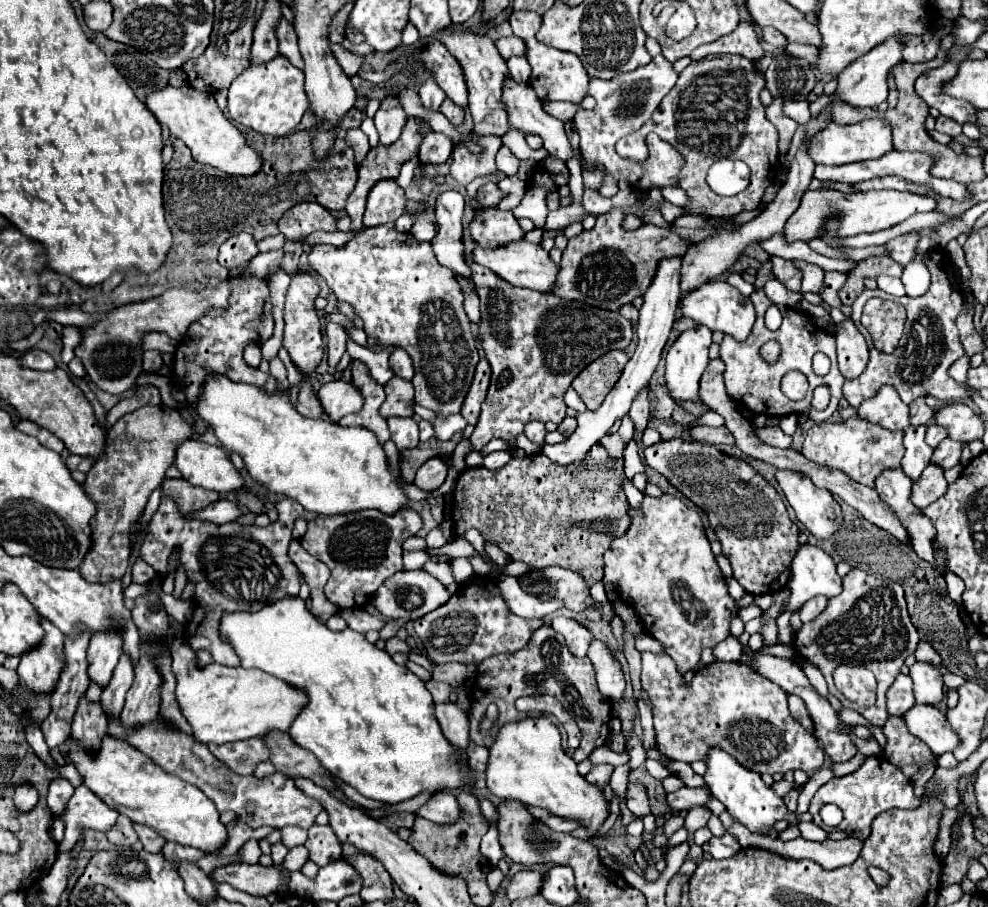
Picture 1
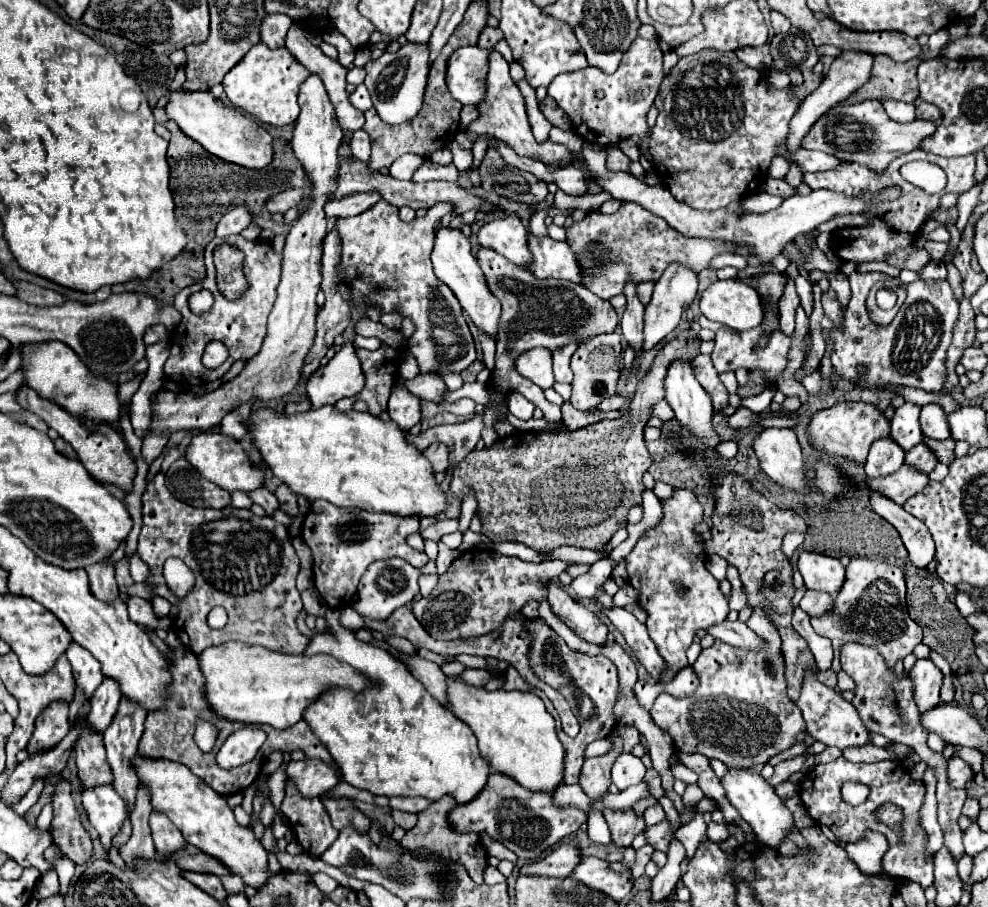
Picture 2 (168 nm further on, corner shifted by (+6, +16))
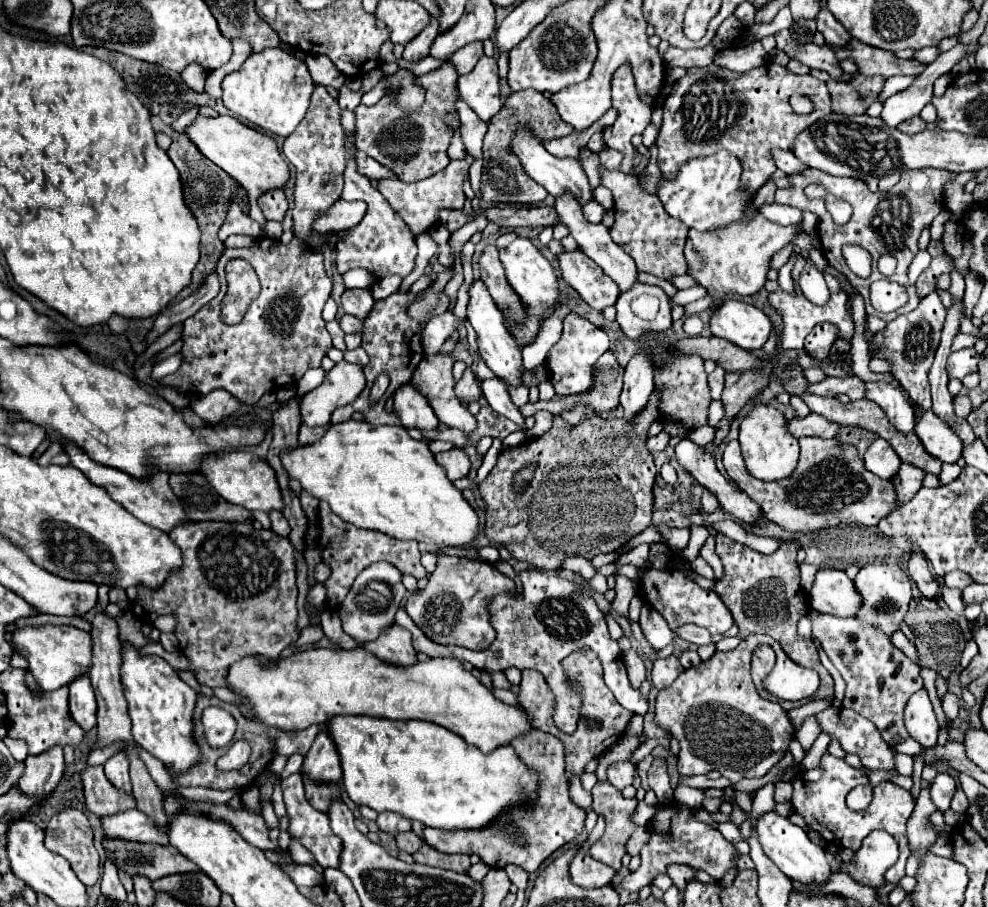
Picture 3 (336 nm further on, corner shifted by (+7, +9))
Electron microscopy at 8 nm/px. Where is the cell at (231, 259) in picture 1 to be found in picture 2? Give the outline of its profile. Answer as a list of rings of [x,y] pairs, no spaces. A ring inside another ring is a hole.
[[[246,206],[232,208],[230,212],[226,212],[220,218],[218,228],[216,228],[216,236],[224,238],[224,236],[230,236],[230,234],[240,234],[250,222],[252,222],[252,214],[248,212]]]

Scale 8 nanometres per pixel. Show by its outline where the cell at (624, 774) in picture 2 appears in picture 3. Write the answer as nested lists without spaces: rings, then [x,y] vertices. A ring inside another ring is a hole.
[[[621,761],[621,763],[615,763],[607,769],[607,779],[611,781],[611,785],[615,785],[619,791],[623,791],[627,785],[633,785],[635,773],[637,773],[635,763]]]

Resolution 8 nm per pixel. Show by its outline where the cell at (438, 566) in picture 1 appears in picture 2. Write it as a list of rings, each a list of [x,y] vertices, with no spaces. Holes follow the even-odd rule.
[[[314,500],[310,512],[304,518],[302,538],[314,554],[314,586],[330,608],[346,608],[352,604],[356,584],[366,572],[368,564],[386,558],[404,558],[414,568],[422,568],[428,562],[424,552],[416,552],[408,546],[406,538],[418,530],[418,518],[402,518],[392,514],[376,514],[364,510],[336,508],[326,500]]]

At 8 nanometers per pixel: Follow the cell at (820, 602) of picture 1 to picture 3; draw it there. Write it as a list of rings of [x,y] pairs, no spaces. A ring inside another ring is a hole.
[[[809,609],[807,617],[813,625],[813,639],[819,639],[821,647],[847,683],[843,707],[867,717],[889,747],[905,741],[909,735],[903,727],[903,707],[907,705],[907,699],[923,687],[919,667],[907,659],[883,631],[861,623],[855,617],[839,619],[837,615],[819,613],[815,609]]]

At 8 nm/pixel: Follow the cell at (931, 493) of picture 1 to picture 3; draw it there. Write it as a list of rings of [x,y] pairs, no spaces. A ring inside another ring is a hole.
[[[801,437],[801,455],[795,471],[775,483],[765,483],[747,471],[741,455],[739,441],[729,441],[723,453],[723,465],[727,475],[751,497],[759,503],[761,511],[767,519],[789,531],[811,533],[825,527],[835,527],[839,523],[859,523],[859,525],[877,525],[891,511],[899,509],[899,501],[895,495],[893,481],[879,479],[869,473],[863,461],[857,457],[855,445],[841,445],[835,439],[819,439],[819,437]]]

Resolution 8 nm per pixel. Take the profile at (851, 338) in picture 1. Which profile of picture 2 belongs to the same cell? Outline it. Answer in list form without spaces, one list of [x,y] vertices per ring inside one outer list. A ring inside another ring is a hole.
[[[828,288],[826,292],[822,292],[822,308],[824,308],[824,312],[826,312],[826,316],[834,322],[834,324],[838,324],[838,326],[842,326],[842,308],[840,308],[840,304],[838,304],[838,300],[836,300],[836,292],[832,290],[832,288]]]

